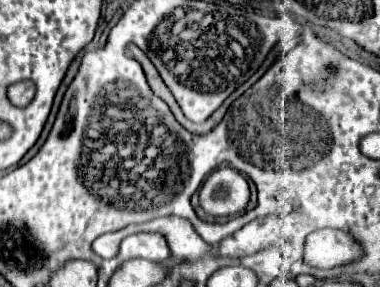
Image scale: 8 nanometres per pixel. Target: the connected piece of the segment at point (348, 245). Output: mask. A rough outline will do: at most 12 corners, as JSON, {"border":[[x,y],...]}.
{"border":[[320,229],[306,237],[304,261],[316,269],[364,257],[352,235]]}

